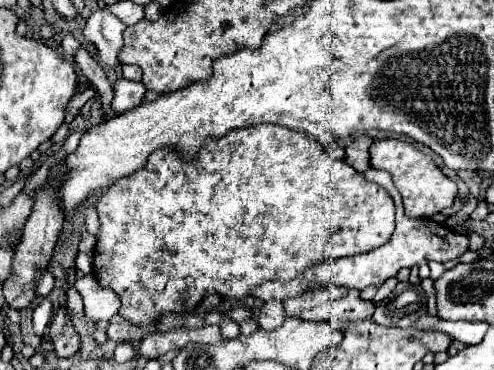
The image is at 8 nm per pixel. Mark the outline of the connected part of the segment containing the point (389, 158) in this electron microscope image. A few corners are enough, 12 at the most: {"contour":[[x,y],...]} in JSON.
{"contour":[[396,139],[374,141],[370,163],[392,175],[408,217],[432,219],[456,183]]}

